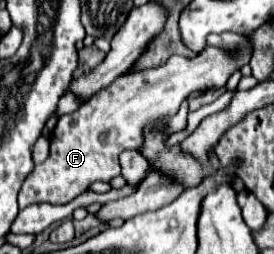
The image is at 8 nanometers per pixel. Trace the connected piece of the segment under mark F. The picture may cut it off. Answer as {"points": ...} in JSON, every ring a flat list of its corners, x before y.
{"points":[[206,47,194,59,172,55,162,67,132,71,116,79,110,87,102,89,74,113,58,119,50,137,48,159,34,167,20,189,20,209,32,203,64,205,84,193,94,181,114,179,121,174,120,153,126,149,138,149,142,145,142,129,146,125,175,115,180,103,196,91,208,93,214,89,224,89,230,75,248,65,250,57,252,49,248,47,234,51]]}

